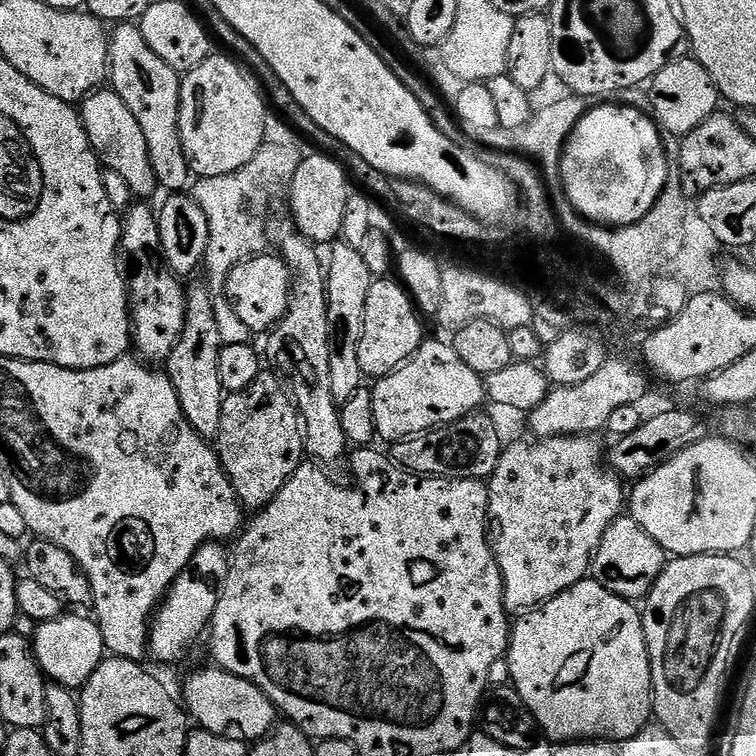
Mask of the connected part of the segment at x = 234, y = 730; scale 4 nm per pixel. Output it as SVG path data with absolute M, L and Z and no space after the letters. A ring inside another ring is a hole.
M219 666L204 668L196 672L184 684L186 712L193 721L196 720L203 731L219 736L229 736L232 740L255 742L264 739L277 727L278 710L270 698L254 682L226 672Z

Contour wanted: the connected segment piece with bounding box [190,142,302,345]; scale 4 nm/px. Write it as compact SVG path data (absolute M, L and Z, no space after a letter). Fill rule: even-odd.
M265 142L234 174L222 174L218 178L199 177L191 185L190 195L196 205L206 214L208 245L204 255L203 271L208 271L206 287L214 304L214 322L218 322L218 334L222 334L225 344L246 344L253 339L254 333L238 318L228 297L226 282L230 270L242 260L251 260L269 251L268 248L268 211L272 208L275 196L285 195L298 170L302 152L292 144L272 144Z

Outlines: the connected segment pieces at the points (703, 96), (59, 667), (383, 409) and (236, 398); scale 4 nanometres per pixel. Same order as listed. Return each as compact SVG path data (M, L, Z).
M695 58L671 60L658 75L652 77L651 88L651 115L667 135L677 138L689 136L698 126L702 126L702 122L706 122L706 118L717 115L716 103L722 100L710 74Z
M62 615L56 620L39 625L31 641L36 661L45 677L51 683L60 684L64 688L83 688L90 674L94 674L94 670L98 670L98 666L106 658L100 627L96 625L95 619L89 617L87 620L84 616Z
M432 338L425 339L401 368L379 377L371 389L376 435L381 441L388 440L389 445L479 413L483 409L480 407L486 404L485 377L470 370L470 366L458 358L455 347L449 341L447 344L444 340Z
M268 370L261 371L260 377L246 386L246 390L225 395L218 451L224 473L230 478L236 497L248 510L266 507L305 463L300 411L296 409L296 402L279 375Z

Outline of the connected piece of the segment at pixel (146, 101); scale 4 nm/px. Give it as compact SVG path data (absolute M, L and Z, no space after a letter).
M120 22L111 29L108 41L108 67L110 69L110 88L130 106L130 114L138 118L138 126L142 126L142 135L146 137L146 150L150 150L150 166L154 166L156 183L165 193L180 194L189 187L190 173L186 150L182 150L182 134L180 133L180 81L181 73L175 72L146 42L142 30L135 23Z

